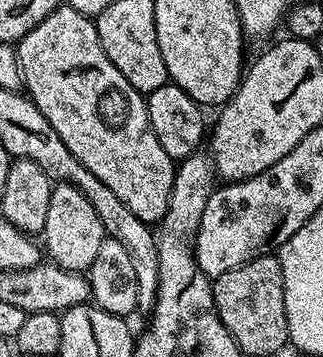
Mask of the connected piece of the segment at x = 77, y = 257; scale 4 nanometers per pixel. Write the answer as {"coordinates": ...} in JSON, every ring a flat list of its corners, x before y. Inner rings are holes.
{"coordinates":[[55,183,50,190,48,198,48,219,44,221,44,230,40,234,41,239,46,239,46,248,44,244,44,252,46,252,53,263,58,264,64,270,72,270,83,274,89,273,92,261,96,259,96,254,100,250,100,242,107,239,106,228,100,222,100,218,96,214,96,210,92,210,92,202,88,202,88,198,84,198,84,194,76,186]]}

